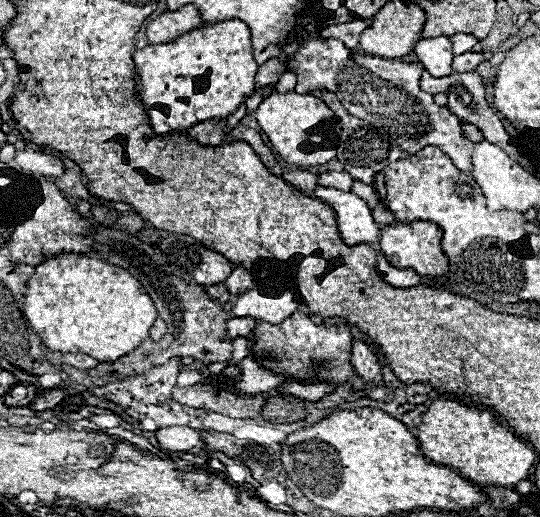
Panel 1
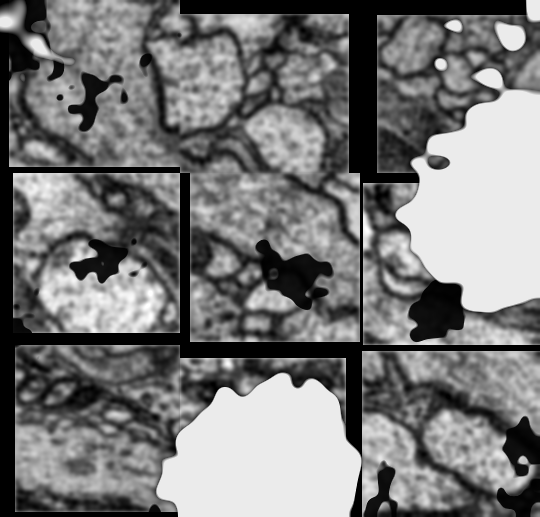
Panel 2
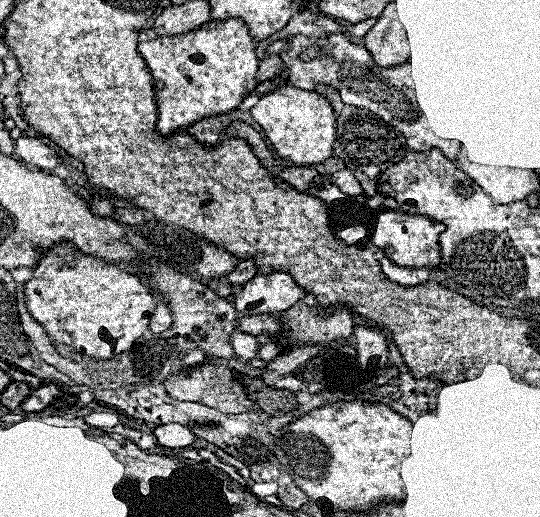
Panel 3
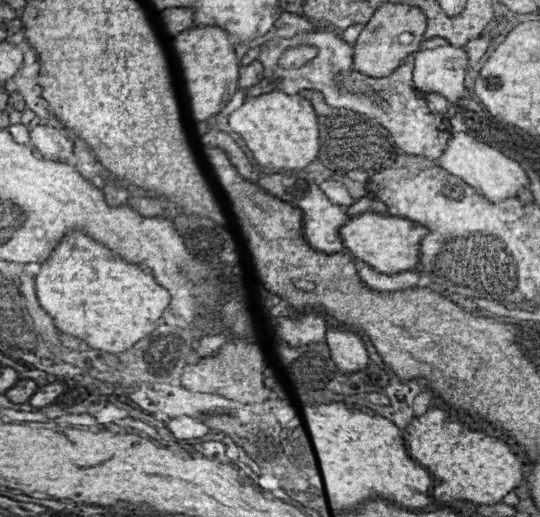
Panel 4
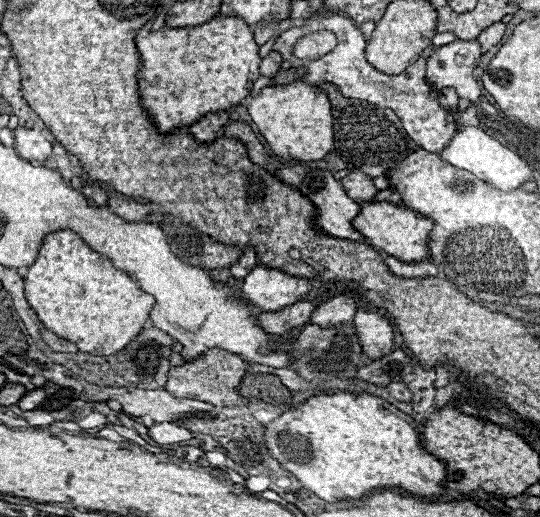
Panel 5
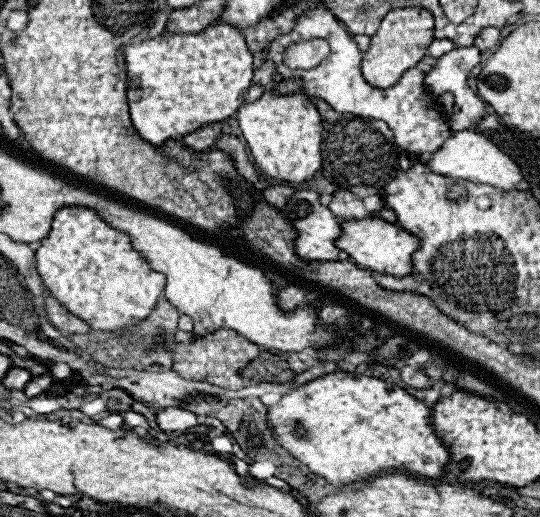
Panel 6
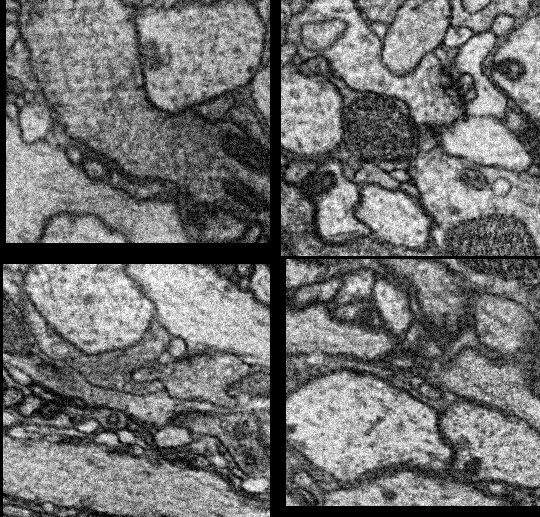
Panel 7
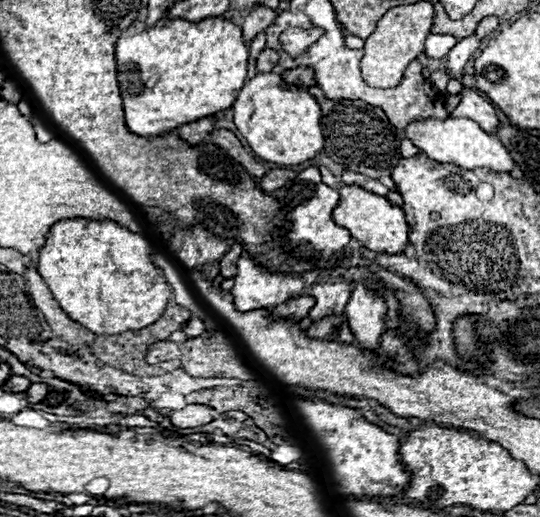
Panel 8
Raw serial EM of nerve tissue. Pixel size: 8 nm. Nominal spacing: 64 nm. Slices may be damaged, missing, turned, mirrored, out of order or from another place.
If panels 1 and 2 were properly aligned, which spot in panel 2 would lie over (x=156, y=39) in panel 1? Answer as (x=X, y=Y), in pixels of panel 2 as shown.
(x=165, y=33)

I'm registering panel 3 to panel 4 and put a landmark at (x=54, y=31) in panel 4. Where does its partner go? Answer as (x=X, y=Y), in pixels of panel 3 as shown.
(x=34, y=39)

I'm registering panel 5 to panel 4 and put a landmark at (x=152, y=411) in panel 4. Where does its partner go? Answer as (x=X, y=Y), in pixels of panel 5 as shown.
(x=138, y=417)

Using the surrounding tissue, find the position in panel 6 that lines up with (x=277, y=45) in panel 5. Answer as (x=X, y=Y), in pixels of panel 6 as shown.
(x=270, y=57)

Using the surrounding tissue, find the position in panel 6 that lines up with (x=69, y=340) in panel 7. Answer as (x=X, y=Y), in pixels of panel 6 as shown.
(x=78, y=314)

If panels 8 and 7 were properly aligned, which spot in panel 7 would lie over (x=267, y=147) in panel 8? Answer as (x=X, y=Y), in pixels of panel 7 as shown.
(x=288, y=137)

